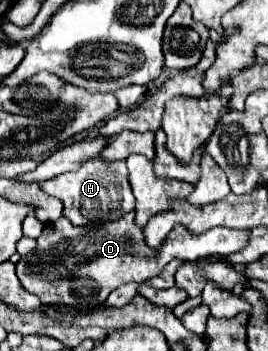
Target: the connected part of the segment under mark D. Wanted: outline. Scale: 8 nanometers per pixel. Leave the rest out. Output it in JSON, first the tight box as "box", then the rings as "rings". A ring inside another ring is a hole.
{"box":[17,213,247,307],"rings":[[[133,213],[121,217],[119,221],[97,225],[93,229],[73,227],[65,217],[47,223],[37,239],[37,249],[21,257],[17,263],[17,277],[25,291],[37,295],[43,305],[65,303],[73,307],[95,307],[103,303],[111,291],[125,283],[143,283],[155,277],[171,259],[195,261],[207,255],[227,255],[243,249],[247,245],[247,233],[239,229],[209,229],[199,237],[187,233],[187,229],[173,229],[167,237],[167,245],[159,253],[151,253],[143,245],[143,231],[135,225]]]}

